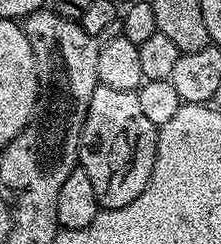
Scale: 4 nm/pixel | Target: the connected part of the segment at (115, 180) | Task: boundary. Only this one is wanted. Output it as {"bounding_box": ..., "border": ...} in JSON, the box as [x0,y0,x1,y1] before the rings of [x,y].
{"bounding_box":[79,85,158,211],"border":[[[97,85],[94,97],[90,97],[90,109],[86,109],[86,121],[80,138],[79,170],[90,177],[94,184],[94,197],[105,211],[122,209],[122,205],[130,205],[142,189],[150,181],[150,173],[156,160],[156,137],[158,129],[145,117],[138,102],[135,91],[126,89],[110,89],[110,85]]]}

